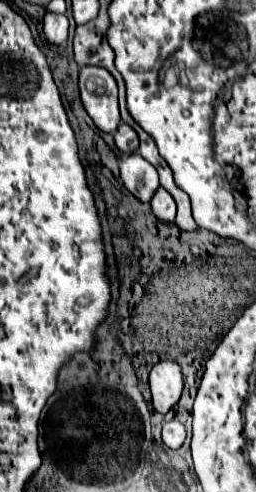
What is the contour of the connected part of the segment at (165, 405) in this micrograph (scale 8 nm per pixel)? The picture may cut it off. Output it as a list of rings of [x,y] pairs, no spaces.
[[[173,361],[157,363],[149,375],[149,389],[151,389],[153,411],[165,415],[181,397],[183,389],[181,367]]]

